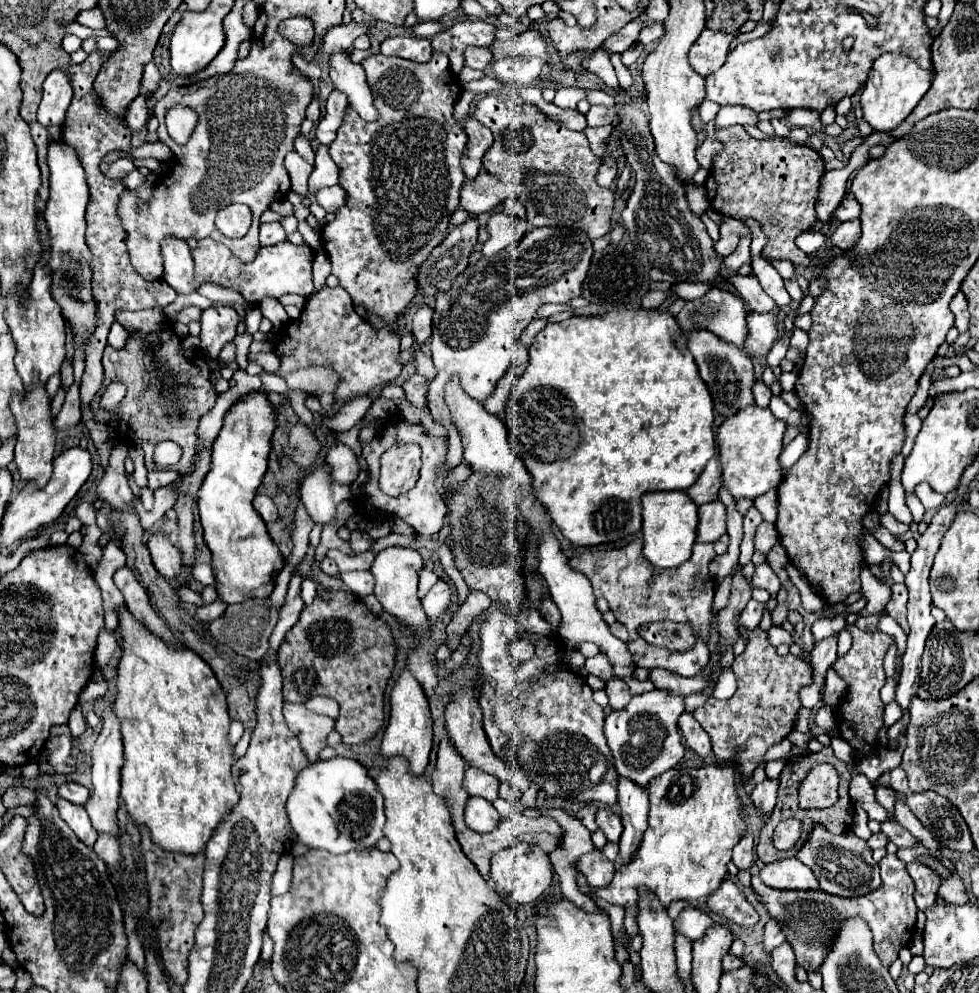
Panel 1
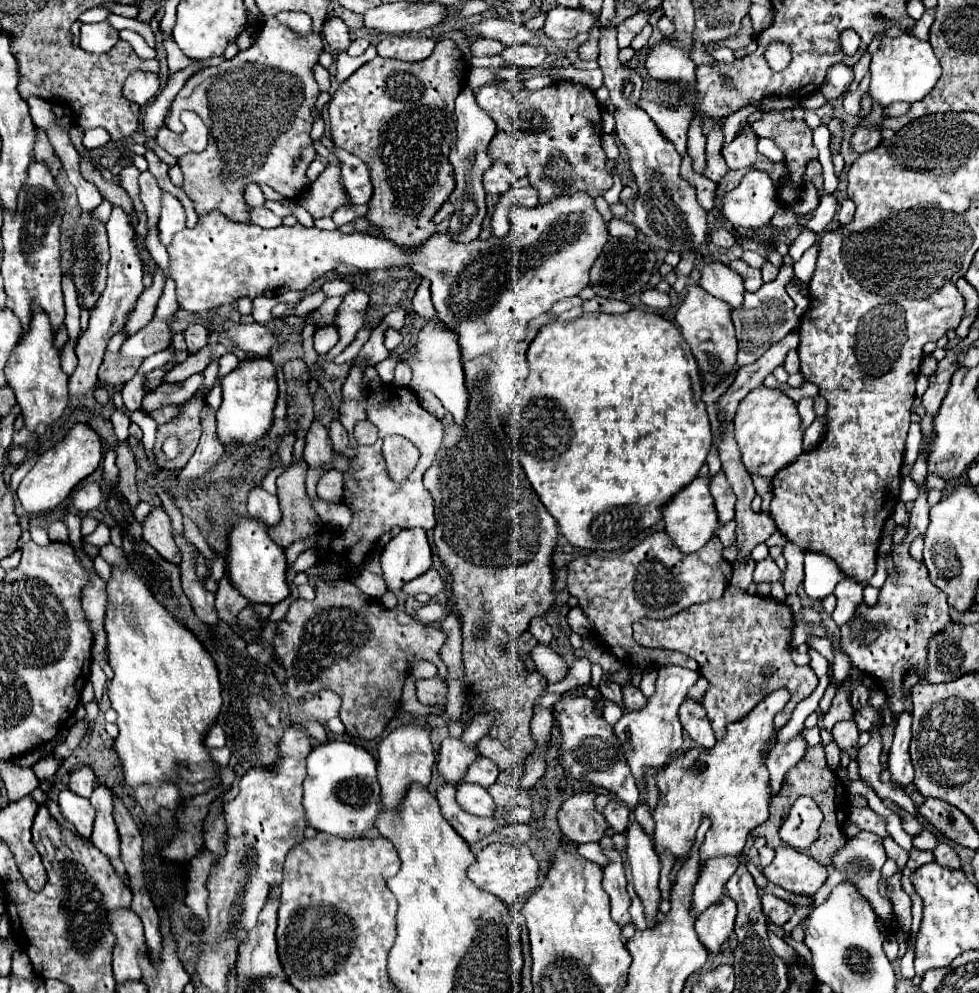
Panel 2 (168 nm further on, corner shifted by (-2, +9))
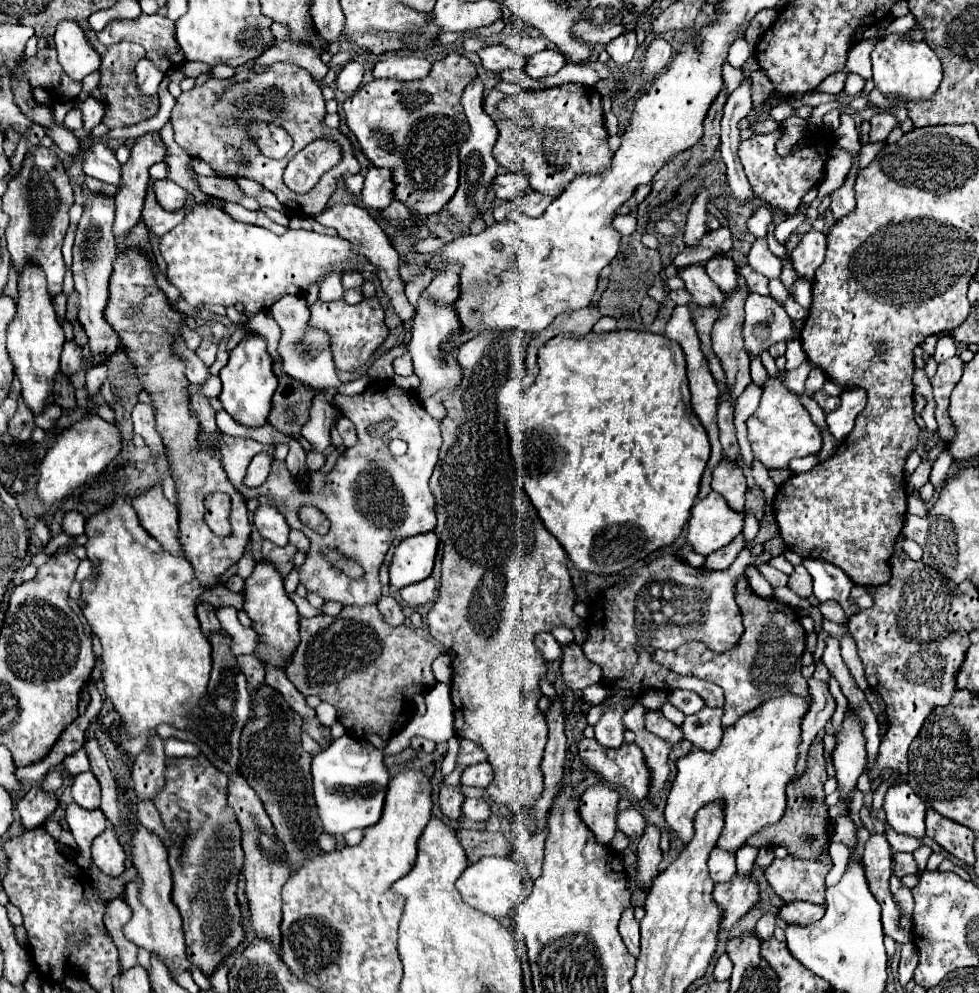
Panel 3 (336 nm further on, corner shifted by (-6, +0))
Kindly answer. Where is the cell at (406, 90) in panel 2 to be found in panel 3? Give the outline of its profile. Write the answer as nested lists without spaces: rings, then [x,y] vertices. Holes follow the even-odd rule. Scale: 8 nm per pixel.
[[[448,54],[442,60],[432,64],[432,70],[426,78],[414,82],[396,82],[396,80],[372,80],[362,84],[352,98],[346,98],[342,110],[348,128],[360,142],[364,156],[378,168],[392,170],[394,182],[394,200],[402,202],[408,210],[420,216],[440,212],[458,188],[458,148],[468,138],[468,122],[460,108],[460,96],[464,88],[478,76],[476,66],[462,54]]]

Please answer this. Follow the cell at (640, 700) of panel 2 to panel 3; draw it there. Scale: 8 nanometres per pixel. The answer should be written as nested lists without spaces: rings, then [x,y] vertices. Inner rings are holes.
[[[648,710],[644,716],[644,724],[646,724],[646,730],[650,730],[652,734],[660,736],[662,740],[666,740],[670,744],[676,744],[684,738],[680,728],[674,726],[670,720],[666,720],[660,710]]]

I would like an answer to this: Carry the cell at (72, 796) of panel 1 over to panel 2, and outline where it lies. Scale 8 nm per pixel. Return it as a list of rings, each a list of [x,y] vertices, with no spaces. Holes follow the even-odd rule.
[[[82,767],[78,771],[74,771],[70,775],[70,783],[68,783],[70,791],[80,795],[80,797],[90,797],[94,787],[96,787],[96,775],[90,767]]]

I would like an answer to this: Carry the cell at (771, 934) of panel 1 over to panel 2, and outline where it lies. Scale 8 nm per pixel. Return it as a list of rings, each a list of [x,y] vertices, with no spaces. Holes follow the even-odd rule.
[[[762,895],[762,907],[764,907],[764,915],[768,915],[768,919],[778,927],[782,927],[796,911],[792,903],[784,899],[776,899],[774,895]]]

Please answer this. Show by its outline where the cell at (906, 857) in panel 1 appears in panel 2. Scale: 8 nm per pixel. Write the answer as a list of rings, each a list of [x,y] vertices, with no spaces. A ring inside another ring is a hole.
[[[938,843],[938,847],[934,849],[934,861],[940,863],[940,865],[948,865],[952,869],[958,869],[960,867],[958,855],[946,843]]]

